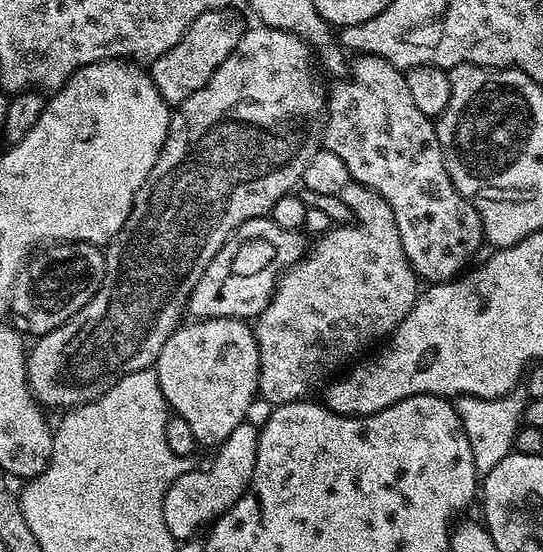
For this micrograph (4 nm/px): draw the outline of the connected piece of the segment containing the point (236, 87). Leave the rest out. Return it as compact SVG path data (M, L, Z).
M250 26L236 42L236 50L228 54L228 58L212 74L212 78L196 94L192 94L182 104L177 105L176 111L170 117L170 129L166 135L164 146L156 158L156 166L148 174L144 186L136 194L132 210L124 222L121 230L109 241L106 253L106 277L100 286L98 293L89 300L82 309L72 318L68 318L56 330L45 332L43 336L37 337L33 341L34 349L29 349L26 358L27 382L33 392L34 398L43 409L62 408L69 410L78 408L81 404L92 402L100 398L110 389L111 384L115 384L121 376L127 376L133 372L142 372L145 368L151 367L157 361L160 350L164 350L164 342L173 332L180 327L180 321L188 308L188 301L196 282L200 282L200 274L204 274L208 262L216 258L216 250L224 246L224 242L244 222L248 222L257 216L264 216L270 213L272 206L280 202L280 198L291 195L301 185L304 166L308 166L308 158L312 154L320 151L322 144L322 129L324 127L323 118L328 106L328 90L323 86L320 77L316 76L316 60L312 55L312 49L305 40L302 40L296 33L285 32L282 29L268 28L265 26Z

